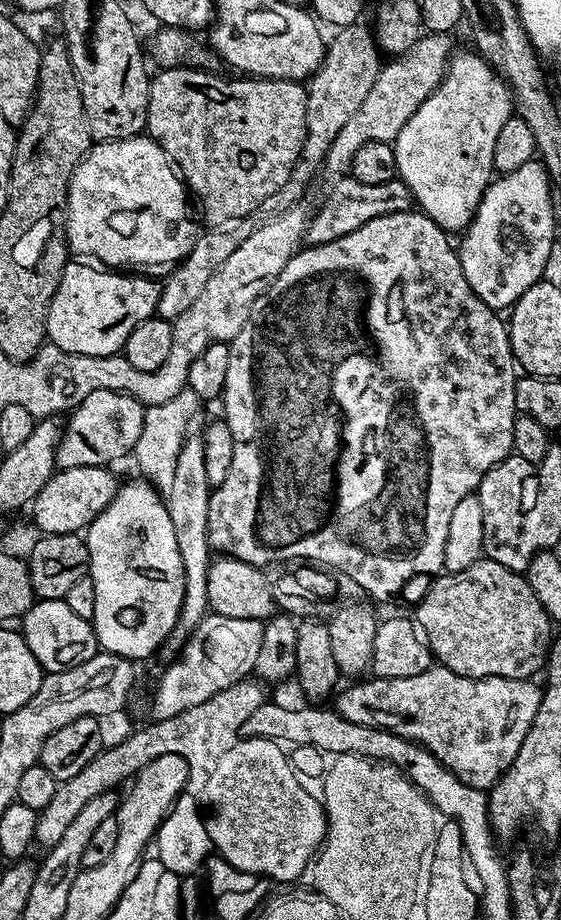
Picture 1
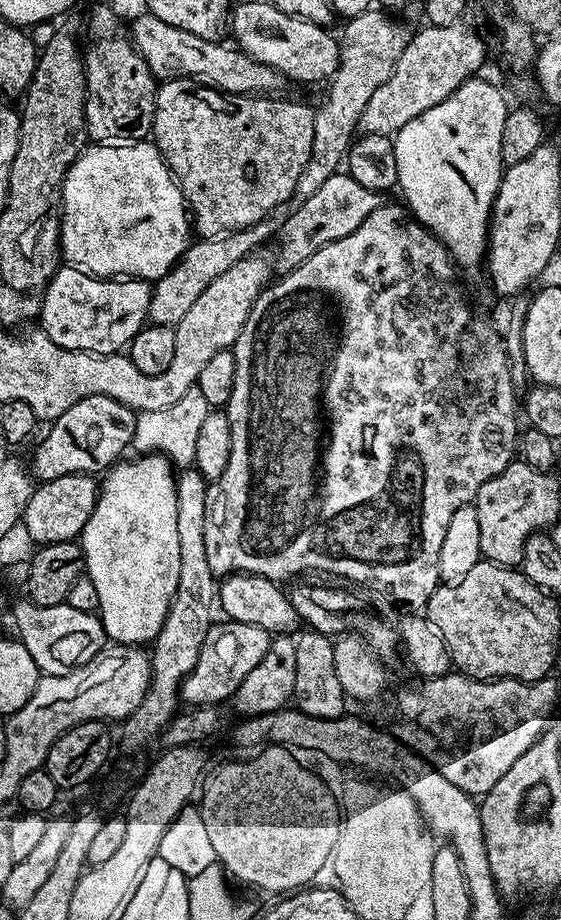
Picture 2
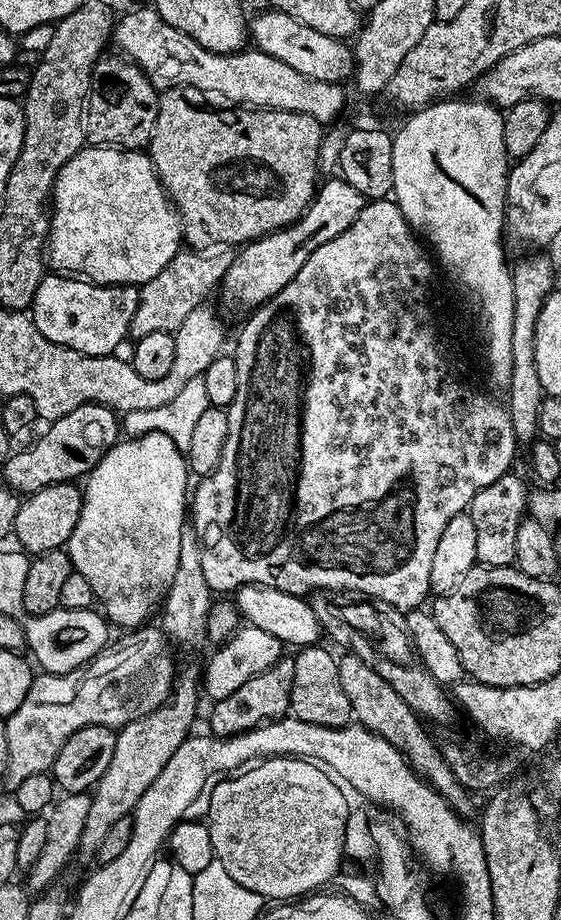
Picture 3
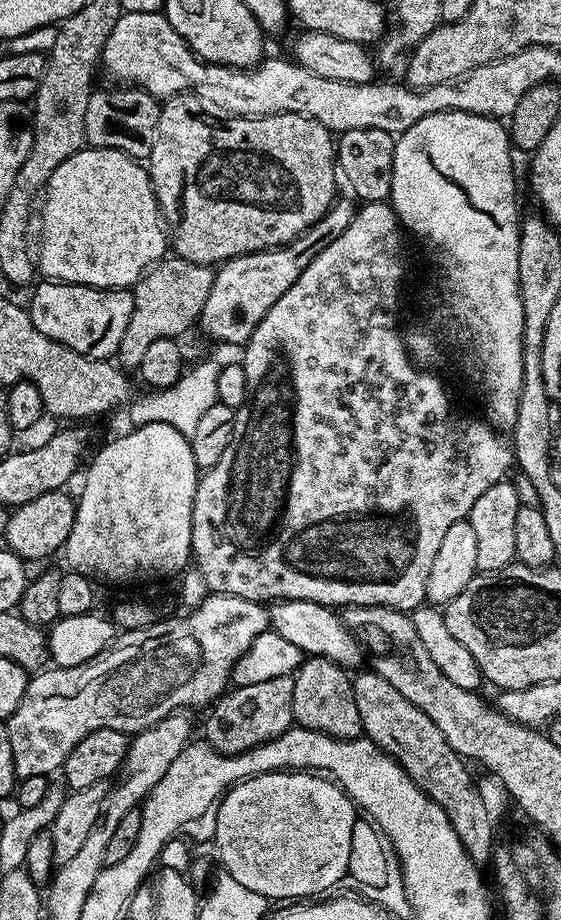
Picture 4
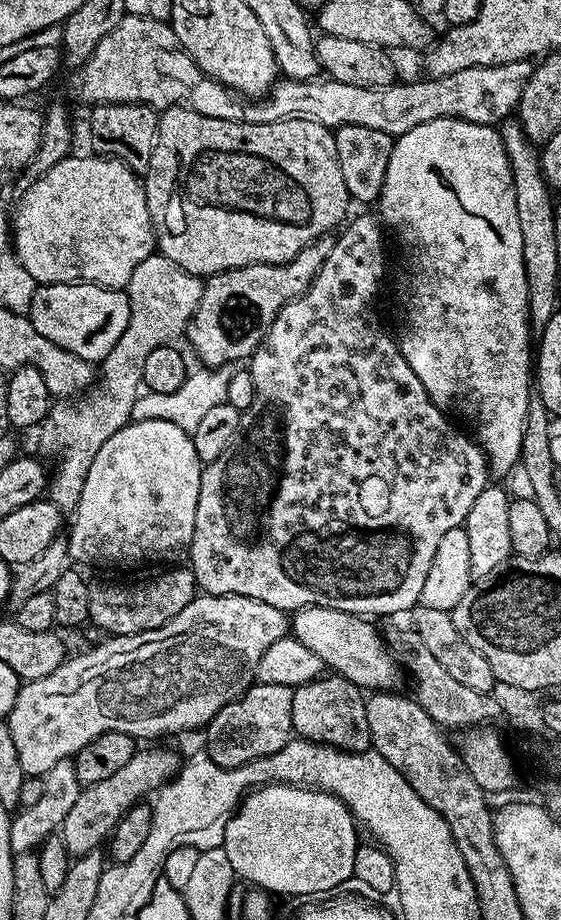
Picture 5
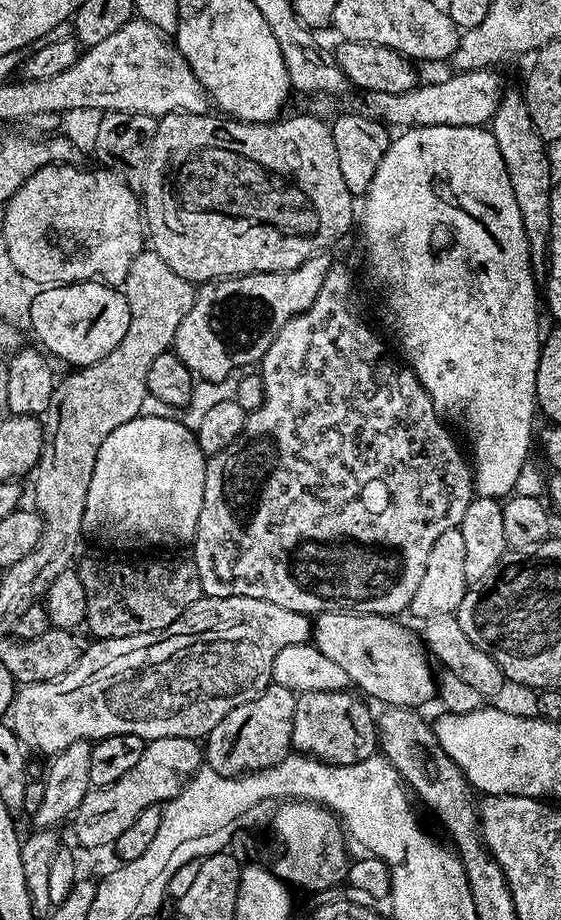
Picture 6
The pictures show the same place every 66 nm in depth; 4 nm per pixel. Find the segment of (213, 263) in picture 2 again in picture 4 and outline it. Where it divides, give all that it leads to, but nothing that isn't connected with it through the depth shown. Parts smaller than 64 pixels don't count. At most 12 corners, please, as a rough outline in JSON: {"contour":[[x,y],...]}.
{"contour":[[179,258],[131,289],[118,363],[139,369],[158,338],[200,318],[215,271]]}

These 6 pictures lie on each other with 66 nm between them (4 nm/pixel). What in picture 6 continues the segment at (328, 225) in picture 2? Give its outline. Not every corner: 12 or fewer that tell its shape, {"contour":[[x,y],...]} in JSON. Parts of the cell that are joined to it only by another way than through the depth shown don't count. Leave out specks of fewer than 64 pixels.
{"contour":[[333,257],[201,283],[176,331],[200,380],[259,365]]}

